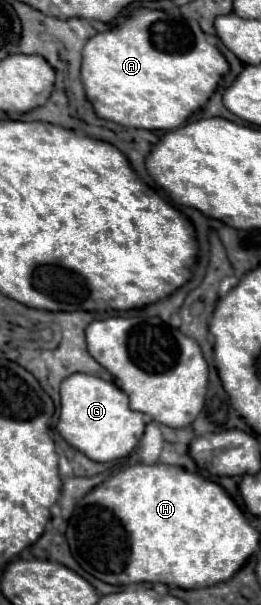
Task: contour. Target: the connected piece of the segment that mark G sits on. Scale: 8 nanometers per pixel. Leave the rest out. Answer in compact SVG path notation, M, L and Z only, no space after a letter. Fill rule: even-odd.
M74 373L62 381L56 429L70 447L78 449L92 461L114 461L126 457L138 445L144 425L144 415L130 409L128 395L114 383L86 373Z

